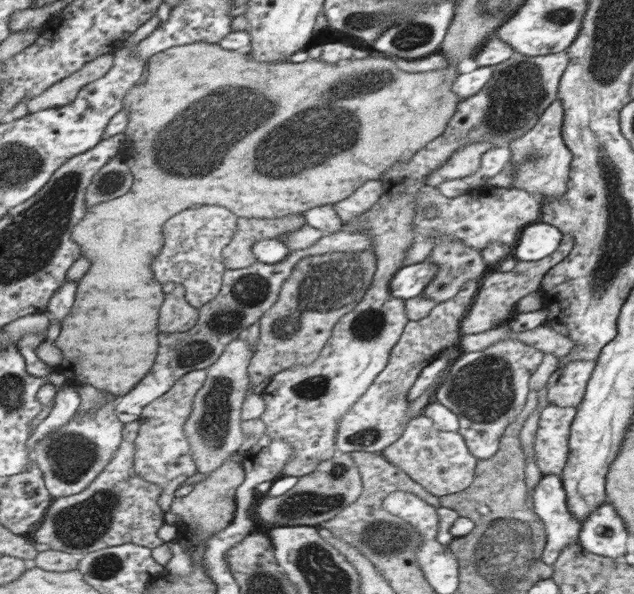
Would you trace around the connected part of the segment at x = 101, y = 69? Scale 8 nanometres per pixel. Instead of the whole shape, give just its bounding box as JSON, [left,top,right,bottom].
[26,54,116,114]

